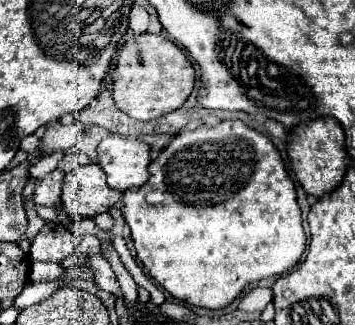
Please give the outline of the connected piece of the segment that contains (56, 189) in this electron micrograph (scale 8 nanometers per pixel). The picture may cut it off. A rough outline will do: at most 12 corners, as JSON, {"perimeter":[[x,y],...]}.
{"perimeter":[[59,169],[37,181],[33,201],[55,207],[61,201]]}

